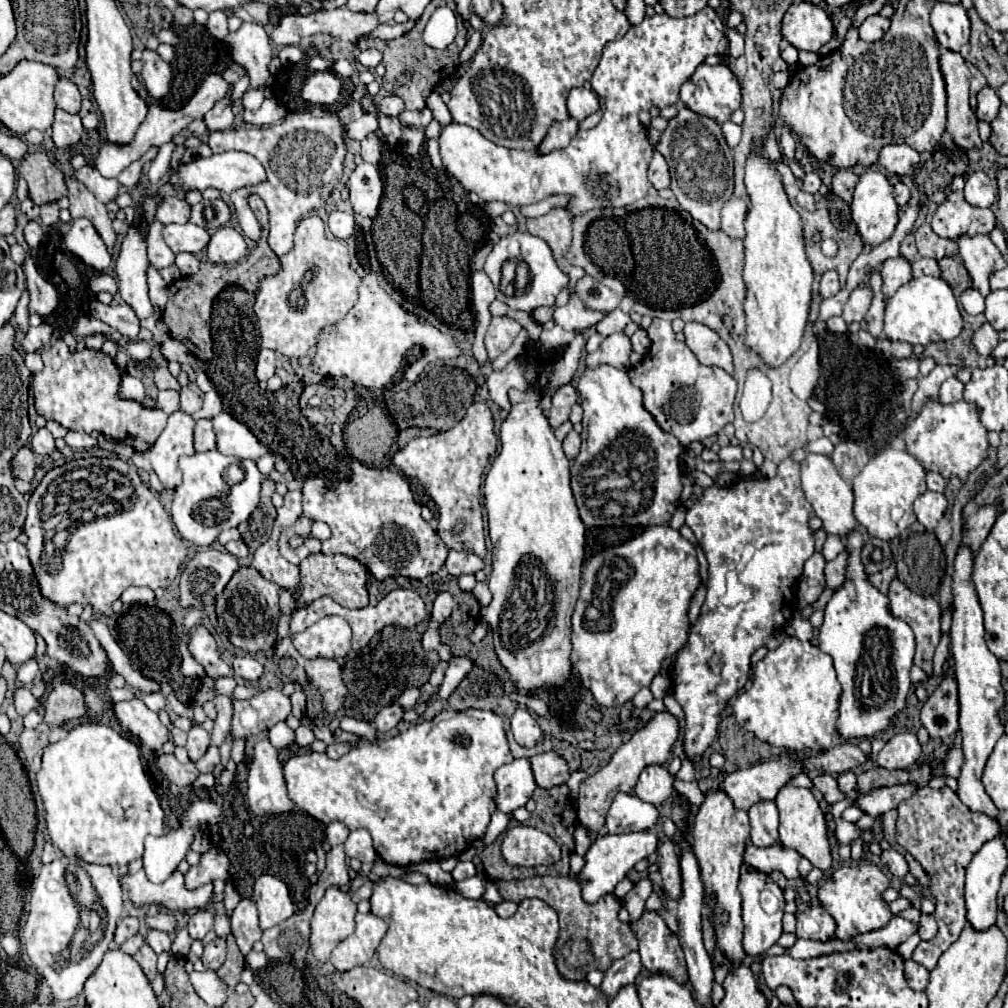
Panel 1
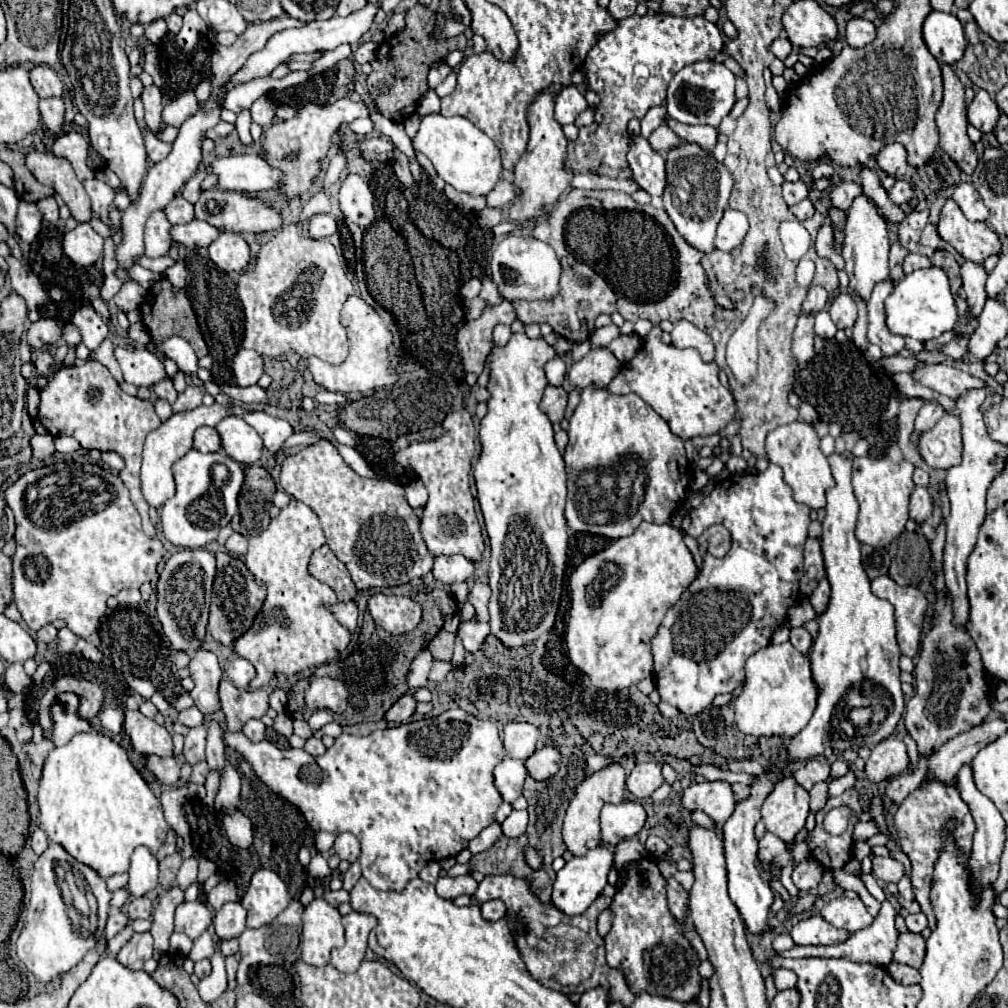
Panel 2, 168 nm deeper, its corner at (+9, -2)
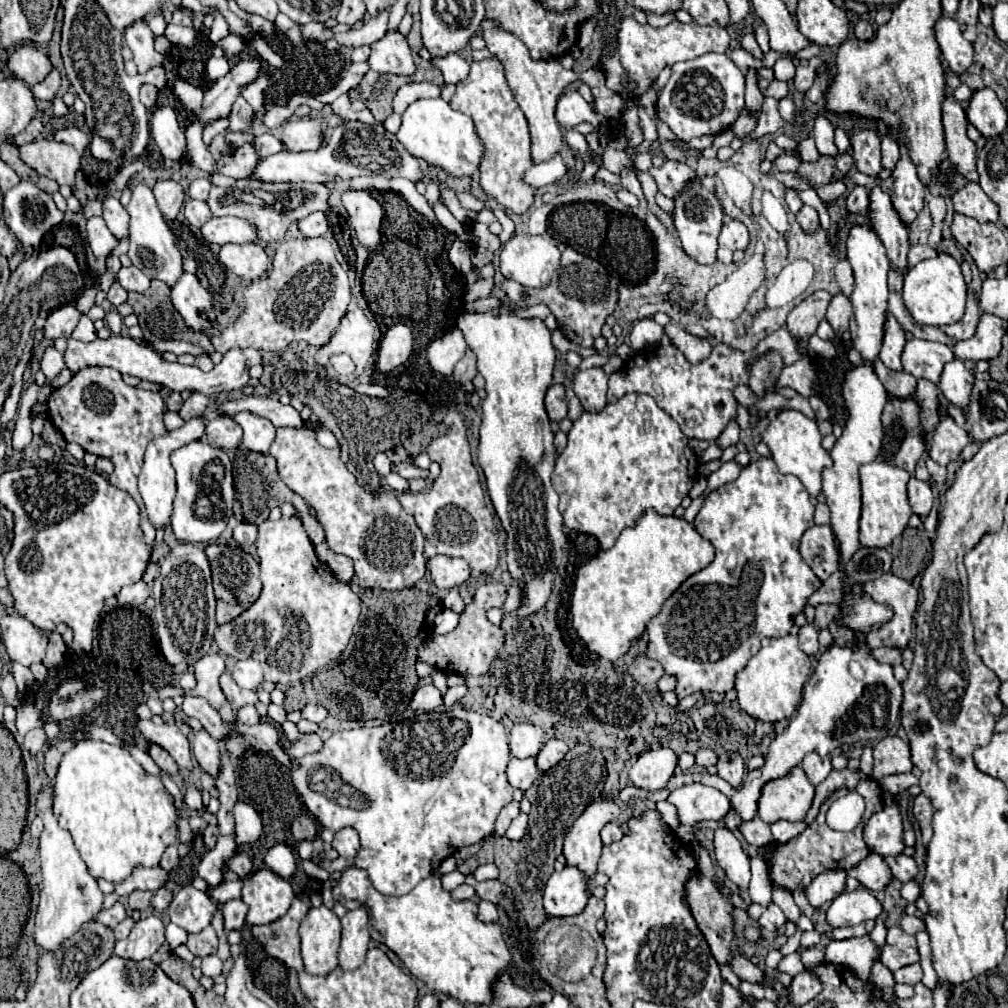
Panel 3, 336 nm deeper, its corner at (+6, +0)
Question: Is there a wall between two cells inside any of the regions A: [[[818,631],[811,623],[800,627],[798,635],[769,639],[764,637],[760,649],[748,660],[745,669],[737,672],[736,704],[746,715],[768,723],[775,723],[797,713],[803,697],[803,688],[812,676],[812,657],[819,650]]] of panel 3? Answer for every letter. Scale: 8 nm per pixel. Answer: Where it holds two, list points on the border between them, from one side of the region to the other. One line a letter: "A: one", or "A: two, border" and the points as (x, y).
A: two, border (798, 635), (798, 645), (809, 657)

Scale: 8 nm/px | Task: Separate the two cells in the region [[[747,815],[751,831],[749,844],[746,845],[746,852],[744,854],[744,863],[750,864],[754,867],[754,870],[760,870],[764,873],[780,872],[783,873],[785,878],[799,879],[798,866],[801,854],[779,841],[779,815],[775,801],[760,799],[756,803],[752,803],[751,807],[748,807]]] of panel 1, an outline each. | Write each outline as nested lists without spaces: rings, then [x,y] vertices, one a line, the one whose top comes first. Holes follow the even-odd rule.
[[[760,799],[752,803],[747,815],[751,827],[749,844],[765,847],[779,841],[779,815],[774,800]]]
[[[782,842],[771,843],[771,846],[757,847],[746,845],[744,863],[750,864],[754,870],[764,873],[780,872],[785,878],[800,878],[799,863],[801,854],[793,848],[785,846]]]

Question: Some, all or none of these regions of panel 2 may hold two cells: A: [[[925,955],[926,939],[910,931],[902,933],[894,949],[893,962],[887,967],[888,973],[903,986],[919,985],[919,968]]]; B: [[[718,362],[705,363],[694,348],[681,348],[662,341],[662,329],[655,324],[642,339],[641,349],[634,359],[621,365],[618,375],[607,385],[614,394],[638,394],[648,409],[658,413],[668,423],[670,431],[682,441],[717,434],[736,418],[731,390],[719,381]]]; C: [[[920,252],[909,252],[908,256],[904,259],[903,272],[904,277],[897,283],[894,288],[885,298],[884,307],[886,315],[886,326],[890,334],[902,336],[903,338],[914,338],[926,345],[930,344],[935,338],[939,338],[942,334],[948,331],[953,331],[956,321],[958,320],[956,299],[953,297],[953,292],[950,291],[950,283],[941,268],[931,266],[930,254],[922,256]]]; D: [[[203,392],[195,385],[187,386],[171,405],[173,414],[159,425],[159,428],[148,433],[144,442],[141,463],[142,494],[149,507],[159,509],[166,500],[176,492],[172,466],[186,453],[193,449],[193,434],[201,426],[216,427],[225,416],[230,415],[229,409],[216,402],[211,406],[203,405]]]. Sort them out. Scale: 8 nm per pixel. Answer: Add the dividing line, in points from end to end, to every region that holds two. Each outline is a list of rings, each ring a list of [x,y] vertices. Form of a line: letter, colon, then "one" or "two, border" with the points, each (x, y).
A: two, border (893, 962), (911, 965), (918, 969)
B: one
C: two, border (931, 266), (914, 269), (904, 275)
D: two, border (202, 405), (187, 410), (173, 413)

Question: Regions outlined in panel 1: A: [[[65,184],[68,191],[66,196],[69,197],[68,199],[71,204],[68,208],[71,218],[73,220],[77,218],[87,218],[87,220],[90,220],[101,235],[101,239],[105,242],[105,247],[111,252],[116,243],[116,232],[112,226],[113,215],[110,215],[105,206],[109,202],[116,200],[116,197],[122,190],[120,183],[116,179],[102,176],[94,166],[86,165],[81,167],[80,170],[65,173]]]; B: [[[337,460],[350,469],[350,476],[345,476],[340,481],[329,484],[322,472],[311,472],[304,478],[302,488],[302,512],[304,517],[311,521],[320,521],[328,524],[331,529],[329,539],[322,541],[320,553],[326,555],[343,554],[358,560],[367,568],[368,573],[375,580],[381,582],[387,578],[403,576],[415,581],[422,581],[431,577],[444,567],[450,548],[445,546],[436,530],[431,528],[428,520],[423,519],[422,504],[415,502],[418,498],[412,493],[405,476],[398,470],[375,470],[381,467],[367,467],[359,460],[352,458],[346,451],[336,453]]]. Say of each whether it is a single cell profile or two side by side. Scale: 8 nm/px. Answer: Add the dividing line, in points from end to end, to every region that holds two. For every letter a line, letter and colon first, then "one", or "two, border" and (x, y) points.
A: two, border (72, 172), (88, 189), (105, 205)
B: one

